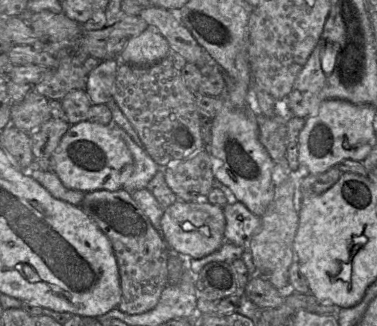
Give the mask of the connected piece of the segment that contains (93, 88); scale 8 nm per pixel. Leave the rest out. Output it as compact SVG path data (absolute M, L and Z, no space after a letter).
M119 58L102 60L87 75L85 91L92 104L107 104L113 99L113 86L120 63Z

